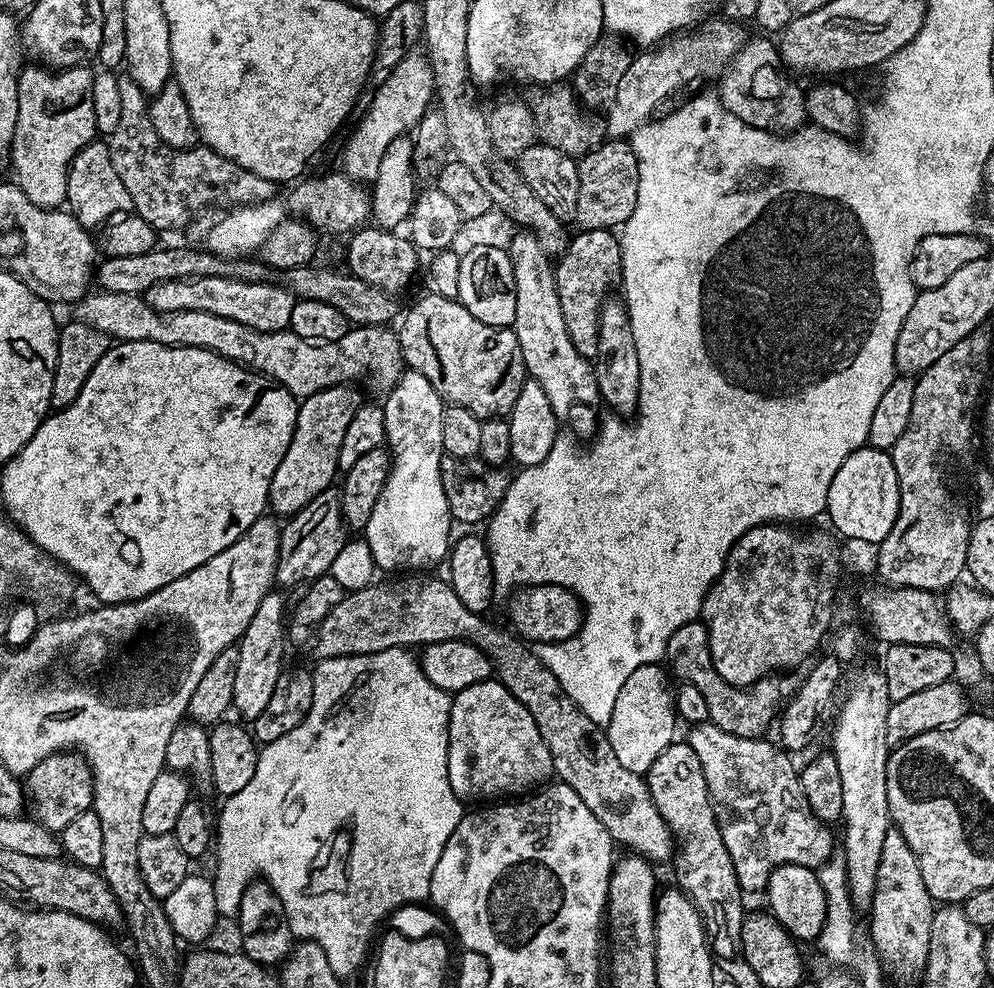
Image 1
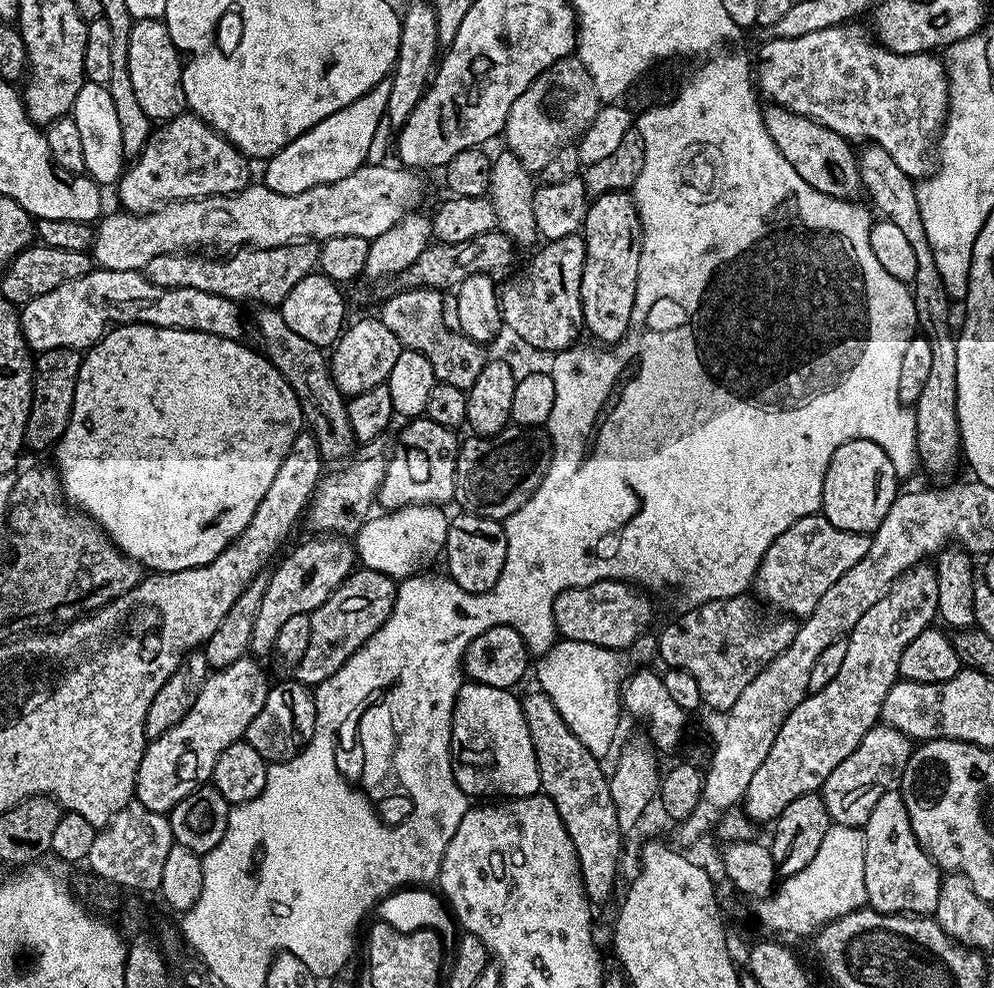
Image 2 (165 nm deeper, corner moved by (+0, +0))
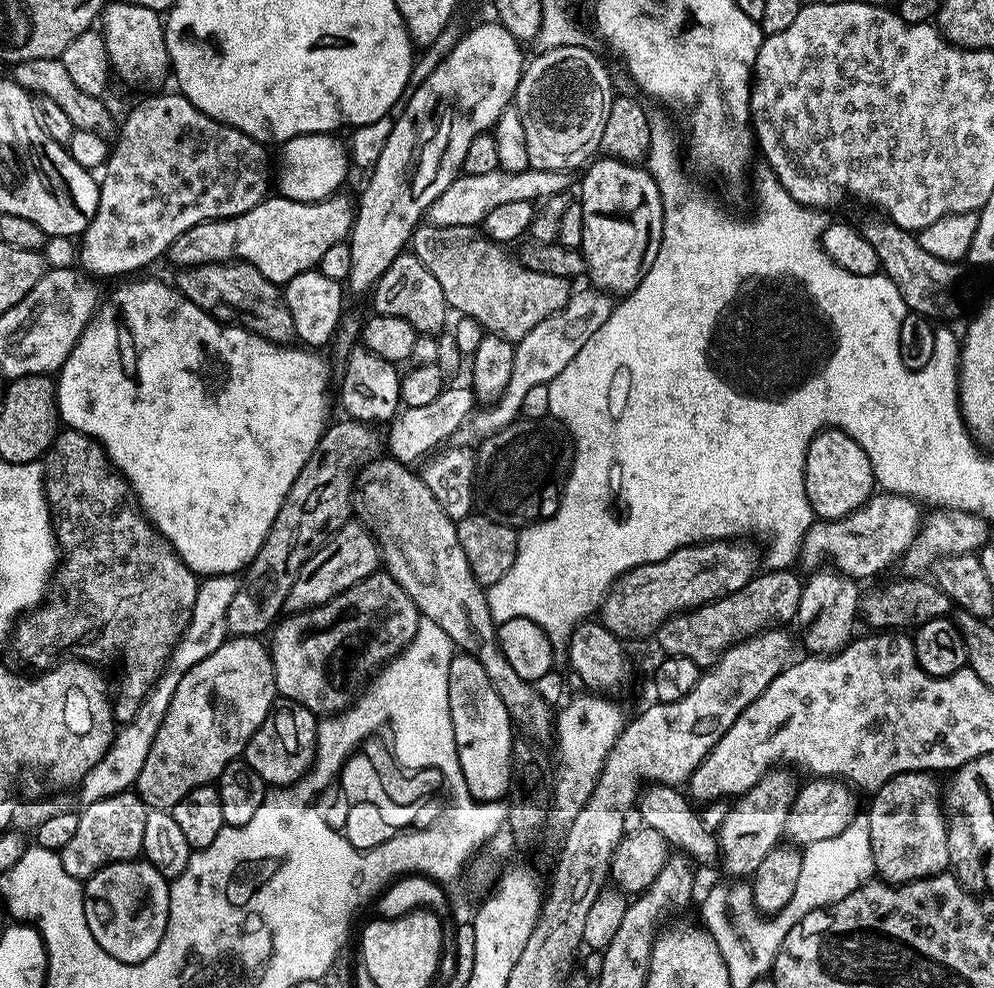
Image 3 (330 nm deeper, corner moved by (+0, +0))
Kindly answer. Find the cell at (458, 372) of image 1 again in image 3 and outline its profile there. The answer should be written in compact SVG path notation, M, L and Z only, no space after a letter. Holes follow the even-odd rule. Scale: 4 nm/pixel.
M411 250L401 252L398 258L394 258L394 262L390 262L390 270L386 270L375 288L371 289L371 296L371 311L377 316L406 318L417 334L439 334L445 331L447 324L444 323L450 317L446 294L442 294L442 286L438 286L434 274L422 266L416 253Z

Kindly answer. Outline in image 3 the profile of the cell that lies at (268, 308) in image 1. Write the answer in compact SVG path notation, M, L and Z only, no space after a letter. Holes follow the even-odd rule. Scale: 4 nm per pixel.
M279 194L269 195L258 206L246 210L246 214L190 226L186 234L174 238L166 253L167 259L172 259L177 269L243 262L257 268L263 276L270 278L270 282L283 286L298 274L313 271L330 246L347 241L352 230L354 204L342 195L310 202L290 201Z

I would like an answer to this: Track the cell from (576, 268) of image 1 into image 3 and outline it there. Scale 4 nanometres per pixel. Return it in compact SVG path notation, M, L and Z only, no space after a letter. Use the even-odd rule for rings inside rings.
M424 222L412 233L410 248L422 266L434 274L438 286L442 286L442 294L446 294L446 302L453 313L460 312L456 314L477 320L485 333L501 336L503 340L515 342L530 334L538 322L562 310L574 291L573 285L566 278L554 278L554 274L538 274L538 270L525 268L513 253L512 256L508 253L509 249L505 245L491 240L479 227L438 226Z

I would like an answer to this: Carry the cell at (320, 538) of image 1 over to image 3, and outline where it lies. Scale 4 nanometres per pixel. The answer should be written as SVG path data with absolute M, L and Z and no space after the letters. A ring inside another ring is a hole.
M445 387L434 402L426 406L410 406L404 408L399 414L392 417L390 427L386 432L386 448L389 448L391 459L412 466L417 462L423 461L430 453L439 449L452 435L459 433L467 425L474 411L474 397L471 387L452 388Z

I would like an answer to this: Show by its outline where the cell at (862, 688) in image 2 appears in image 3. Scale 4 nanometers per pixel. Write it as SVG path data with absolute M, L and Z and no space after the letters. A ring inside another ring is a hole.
M773 770L763 776L749 792L735 801L736 809L729 814L718 831L718 852L724 856L724 868L732 878L750 878L762 866L766 854L781 843L786 818L796 801L798 783L788 770Z

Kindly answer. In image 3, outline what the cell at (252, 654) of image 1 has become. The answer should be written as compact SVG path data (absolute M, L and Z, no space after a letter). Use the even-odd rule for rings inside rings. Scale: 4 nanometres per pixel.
M349 522L328 537L320 549L302 566L290 594L286 594L284 612L304 612L307 608L317 608L328 600L342 594L350 586L362 582L381 567L380 546L372 533L359 522Z

